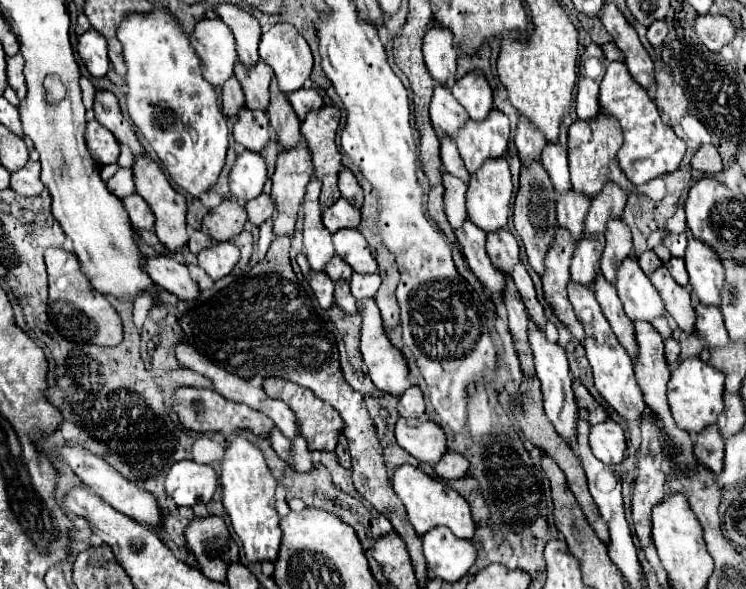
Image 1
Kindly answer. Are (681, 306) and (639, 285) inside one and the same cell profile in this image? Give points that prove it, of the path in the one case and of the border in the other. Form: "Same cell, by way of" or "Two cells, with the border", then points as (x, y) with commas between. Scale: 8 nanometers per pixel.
Two cells, with the border (648, 274), (649, 281), (651, 281), (651, 283), (655, 286), (655, 289), (659, 291), (659, 295), (661, 295), (661, 297), (663, 298), (668, 314)

